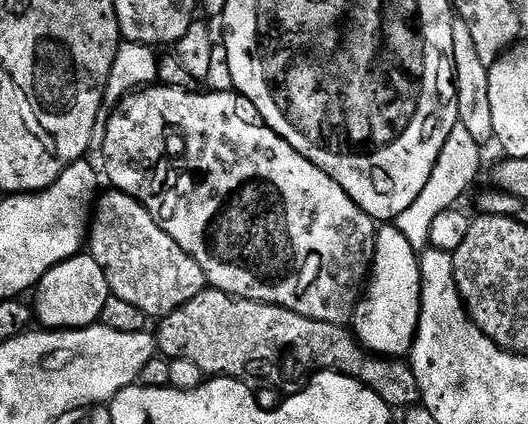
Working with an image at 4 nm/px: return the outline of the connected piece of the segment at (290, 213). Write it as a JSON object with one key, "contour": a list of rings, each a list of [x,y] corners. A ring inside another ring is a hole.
{"contour":[[[153,85],[153,86],[151,86],[151,87],[145,87],[145,88],[144,88],[144,90],[143,90],[143,91],[135,91],[135,93],[133,93],[133,95],[128,95],[128,96],[127,96],[127,97],[125,97],[125,99],[123,99],[123,100],[122,100],[122,102],[120,102],[120,104],[119,104],[119,105],[118,105],[118,106],[116,106],[116,108],[114,108],[114,110],[113,110],[113,111],[111,111],[111,113],[110,113],[110,114],[109,114],[109,115],[108,115],[108,124],[107,124],[107,125],[106,125],[106,141],[105,141],[105,142],[104,142],[104,149],[103,149],[103,152],[102,152],[102,158],[104,158],[104,171],[105,171],[105,172],[104,172],[104,171],[103,171],[103,174],[104,174],[104,175],[105,175],[105,176],[106,176],[106,179],[107,179],[107,175],[106,175],[106,174],[108,174],[108,179],[109,179],[109,181],[110,181],[110,182],[112,182],[112,183],[110,183],[110,184],[111,184],[111,186],[112,186],[112,187],[113,187],[113,188],[115,188],[115,190],[117,190],[117,191],[121,191],[121,193],[122,193],[122,194],[128,194],[128,195],[129,195],[129,196],[130,196],[130,197],[132,197],[132,198],[134,198],[134,199],[136,199],[136,200],[137,200],[137,201],[138,201],[138,202],[140,202],[140,203],[141,203],[141,204],[142,204],[142,206],[144,206],[144,207],[145,207],[145,209],[147,209],[147,210],[148,210],[148,211],[149,211],[149,213],[150,213],[150,217],[152,217],[152,218],[153,218],[153,219],[154,219],[154,221],[156,221],[156,222],[157,222],[157,223],[158,223],[158,225],[159,225],[159,226],[160,226],[160,227],[161,227],[161,228],[162,228],[162,229],[163,229],[163,231],[165,231],[165,232],[166,232],[166,233],[168,233],[168,234],[169,234],[169,235],[170,235],[170,237],[172,237],[172,238],[173,238],[173,239],[174,239],[174,241],[176,241],[176,242],[177,242],[177,243],[178,243],[178,245],[180,245],[180,246],[181,246],[181,247],[182,247],[182,249],[184,249],[184,250],[185,250],[185,251],[186,251],[186,253],[188,253],[188,254],[189,254],[189,255],[190,255],[190,257],[192,257],[192,258],[193,258],[193,259],[194,259],[194,261],[196,261],[196,262],[197,262],[197,263],[198,263],[198,265],[200,265],[200,266],[201,266],[201,267],[202,267],[202,271],[203,271],[203,272],[204,272],[204,273],[205,273],[205,277],[206,277],[206,279],[207,279],[207,286],[208,286],[208,287],[209,287],[209,288],[212,288],[212,289],[215,289],[215,290],[218,290],[218,291],[225,291],[225,292],[226,292],[226,293],[230,293],[230,294],[231,294],[231,295],[236,295],[236,296],[237,296],[237,297],[238,297],[238,298],[239,298],[239,299],[249,299],[249,300],[250,300],[250,301],[258,301],[258,302],[259,302],[259,303],[269,303],[269,304],[270,304],[270,305],[278,305],[278,306],[279,306],[279,307],[281,307],[281,308],[282,308],[282,309],[290,309],[290,310],[291,310],[291,311],[293,311],[293,312],[294,312],[294,313],[302,313],[302,317],[310,317],[310,318],[311,318],[311,319],[313,319],[313,320],[314,320],[314,321],[326,321],[326,322],[327,322],[327,323],[338,323],[338,324],[341,324],[341,325],[348,325],[348,324],[351,324],[351,321],[352,321],[352,315],[353,315],[353,314],[354,314],[354,313],[355,313],[355,312],[356,312],[356,305],[357,305],[357,303],[359,303],[359,301],[360,301],[360,296],[361,296],[361,294],[362,294],[362,292],[363,292],[363,290],[364,290],[364,288],[365,288],[365,286],[366,286],[366,280],[367,280],[367,278],[368,278],[368,276],[369,276],[369,274],[370,274],[370,272],[371,272],[371,269],[372,269],[372,258],[373,258],[373,257],[374,257],[374,245],[375,245],[375,244],[376,244],[376,232],[377,232],[377,230],[378,230],[378,223],[377,223],[377,220],[375,220],[375,219],[371,219],[371,218],[370,218],[370,216],[369,216],[369,215],[367,215],[367,213],[366,213],[366,212],[365,212],[365,211],[363,211],[363,210],[362,210],[362,209],[361,209],[361,208],[360,208],[360,207],[359,207],[359,206],[358,206],[358,205],[357,205],[357,204],[356,204],[356,202],[354,202],[354,200],[353,200],[353,199],[351,199],[351,198],[350,198],[350,197],[349,197],[349,196],[348,196],[348,194],[346,194],[346,192],[344,192],[344,190],[343,190],[343,189],[342,189],[342,185],[338,185],[338,184],[337,184],[337,183],[336,183],[336,182],[335,182],[335,181],[333,181],[333,180],[332,180],[332,178],[331,178],[331,177],[329,177],[329,176],[328,176],[328,174],[327,174],[327,173],[325,173],[325,171],[323,171],[323,170],[322,170],[322,169],[318,169],[318,165],[314,165],[314,164],[313,164],[313,163],[312,163],[312,162],[310,162],[310,160],[309,160],[309,159],[307,159],[307,158],[306,158],[306,157],[302,157],[302,153],[298,153],[298,152],[297,152],[297,151],[295,151],[295,150],[294,150],[294,149],[293,149],[293,148],[292,148],[292,147],[291,147],[291,146],[290,146],[290,144],[288,144],[288,143],[287,143],[287,142],[286,142],[286,141],[285,141],[285,139],[284,139],[284,138],[282,138],[282,137],[281,137],[281,136],[280,136],[280,135],[279,135],[279,134],[278,134],[278,133],[274,133],[274,132],[273,132],[273,131],[271,131],[271,129],[269,129],[269,127],[265,127],[265,126],[263,126],[263,125],[261,125],[261,124],[260,124],[260,123],[259,123],[259,122],[256,122],[256,123],[257,123],[257,124],[256,124],[256,123],[247,123],[247,121],[246,121],[246,120],[244,120],[244,119],[243,119],[243,117],[242,117],[242,116],[240,116],[240,115],[239,115],[239,111],[240,111],[240,103],[241,103],[241,104],[242,104],[242,99],[241,99],[241,96],[240,96],[240,95],[239,95],[239,94],[236,94],[236,93],[233,93],[233,92],[232,92],[232,91],[231,91],[231,90],[228,90],[228,91],[212,91],[212,92],[210,92],[210,93],[209,93],[209,95],[204,95],[204,94],[205,94],[205,93],[197,93],[197,92],[195,92],[195,91],[183,91],[183,90],[182,90],[182,89],[174,89],[174,88],[173,88],[173,87],[165,87],[165,86],[163,86],[163,85]],[[180,138],[184,138],[184,151],[183,151],[183,149],[182,149],[182,148],[180,148],[180,147],[175,147],[175,145],[174,145],[174,144],[172,144],[172,143],[168,143],[168,142],[170,142],[170,141],[171,141],[171,139],[180,139]]]}

